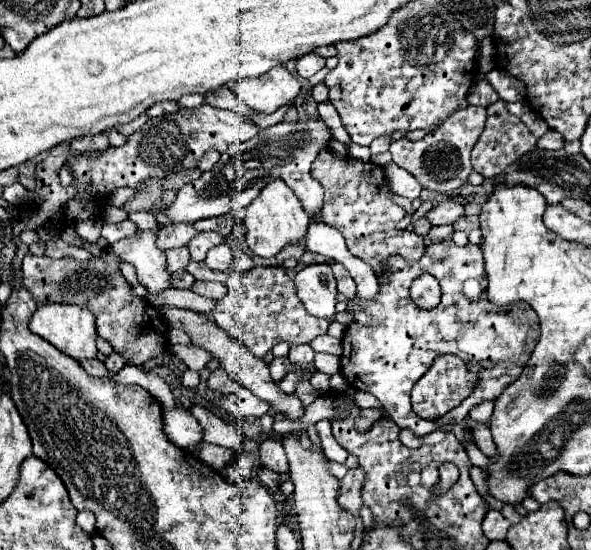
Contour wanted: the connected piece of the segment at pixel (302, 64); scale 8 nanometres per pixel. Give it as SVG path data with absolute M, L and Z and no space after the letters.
M306 54L306 56L302 56L302 58L298 58L296 60L296 72L298 72L298 76L302 76L302 78L310 78L312 74L316 74L320 68L324 68L324 58L322 56L318 56L318 54Z

